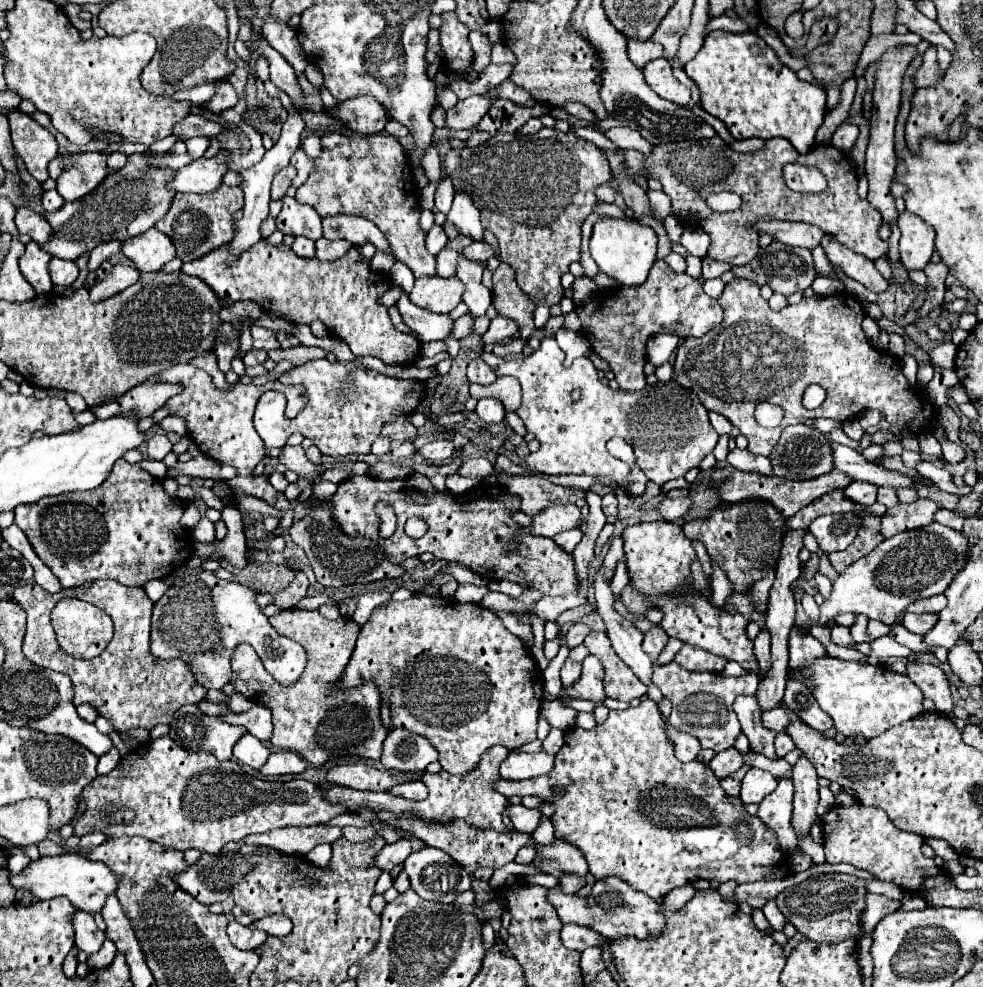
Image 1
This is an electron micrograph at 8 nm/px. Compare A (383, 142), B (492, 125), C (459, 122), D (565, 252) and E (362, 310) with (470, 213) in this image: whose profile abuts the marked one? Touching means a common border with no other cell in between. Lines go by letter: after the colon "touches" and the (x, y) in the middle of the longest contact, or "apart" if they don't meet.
A: apart
B: apart
C: apart
D: touches (474, 204)
E: apart

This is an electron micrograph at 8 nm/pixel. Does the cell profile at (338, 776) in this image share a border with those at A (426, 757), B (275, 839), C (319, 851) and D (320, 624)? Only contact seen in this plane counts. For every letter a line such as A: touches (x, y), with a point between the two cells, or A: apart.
A: touches (409, 773)
B: apart
C: apart
D: touches (367, 760)

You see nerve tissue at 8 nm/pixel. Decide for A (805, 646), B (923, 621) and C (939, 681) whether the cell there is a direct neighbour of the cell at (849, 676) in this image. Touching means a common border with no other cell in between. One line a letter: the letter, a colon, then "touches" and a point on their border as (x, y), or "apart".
A: touches (808, 663)
B: apart
C: touches (916, 685)

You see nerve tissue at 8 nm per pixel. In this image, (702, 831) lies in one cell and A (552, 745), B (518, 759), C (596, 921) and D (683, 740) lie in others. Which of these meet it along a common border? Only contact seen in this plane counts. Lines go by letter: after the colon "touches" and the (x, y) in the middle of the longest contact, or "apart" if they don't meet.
A: touches (562, 745)
B: touches (533, 776)
C: touches (630, 886)
D: touches (673, 747)

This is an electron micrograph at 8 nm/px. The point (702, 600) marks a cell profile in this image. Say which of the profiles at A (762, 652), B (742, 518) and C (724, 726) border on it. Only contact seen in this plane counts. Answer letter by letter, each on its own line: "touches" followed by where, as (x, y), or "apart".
A: touches (757, 660)
B: touches (684, 533)
C: touches (664, 630)

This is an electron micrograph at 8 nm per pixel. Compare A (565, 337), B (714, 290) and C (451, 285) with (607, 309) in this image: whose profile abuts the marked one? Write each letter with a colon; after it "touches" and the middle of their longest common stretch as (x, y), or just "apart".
A: touches (587, 339)
B: touches (706, 293)
C: apart

